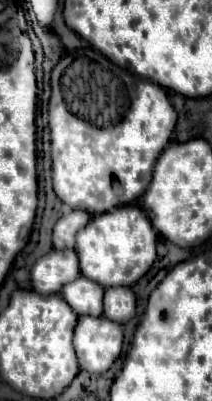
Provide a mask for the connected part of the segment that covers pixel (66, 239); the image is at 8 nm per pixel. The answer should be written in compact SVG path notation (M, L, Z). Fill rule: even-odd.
M71 211L69 215L63 215L55 227L53 227L53 247L55 249L67 249L75 247L75 235L79 229L83 229L89 223L91 215L87 211Z

